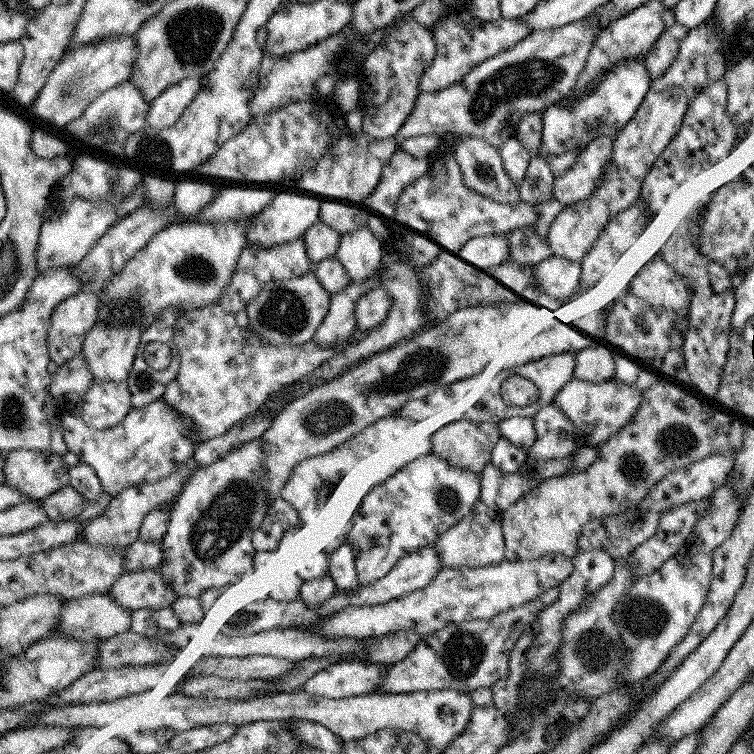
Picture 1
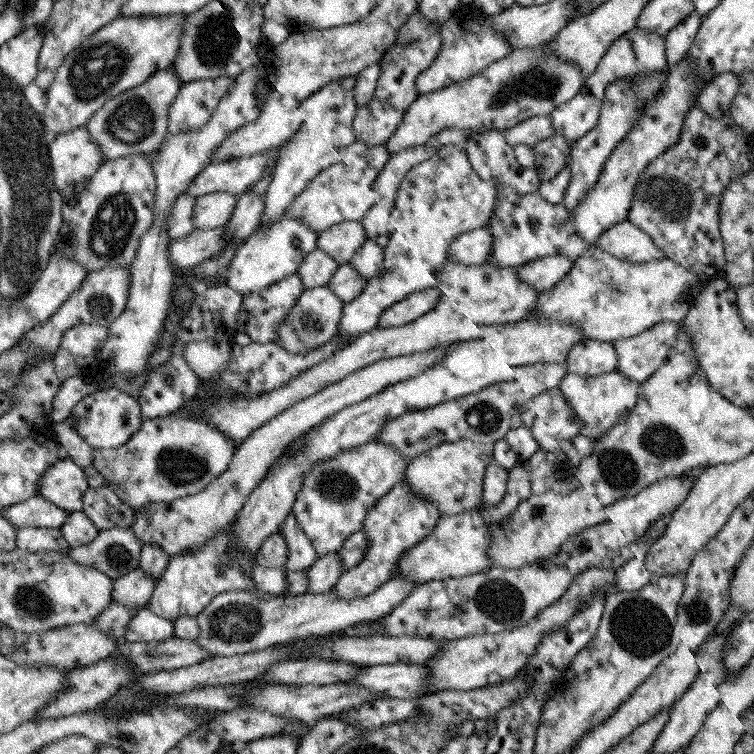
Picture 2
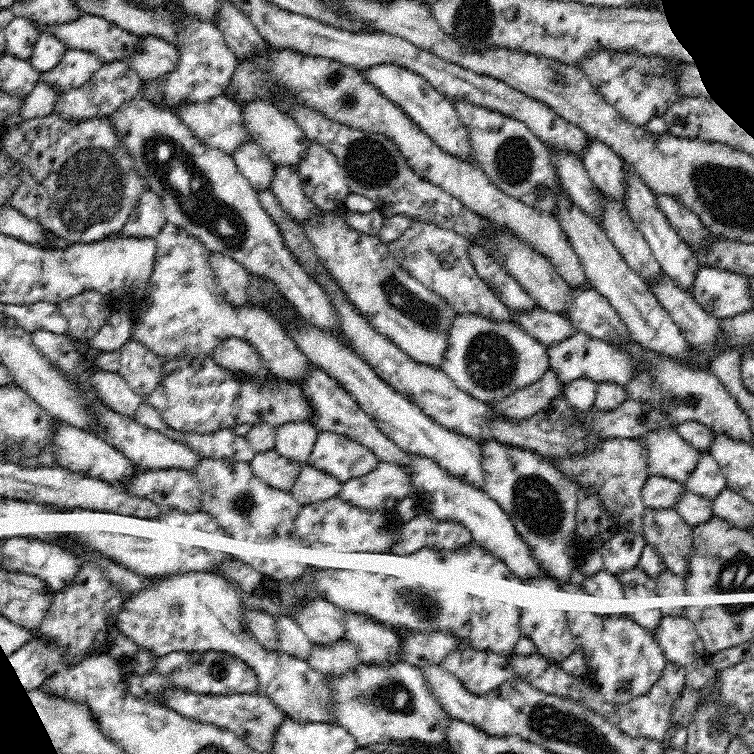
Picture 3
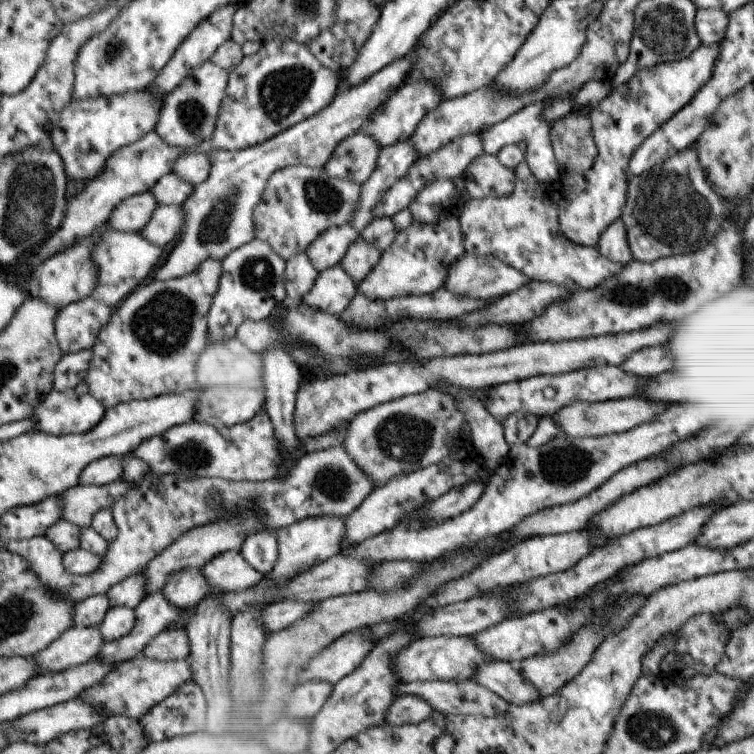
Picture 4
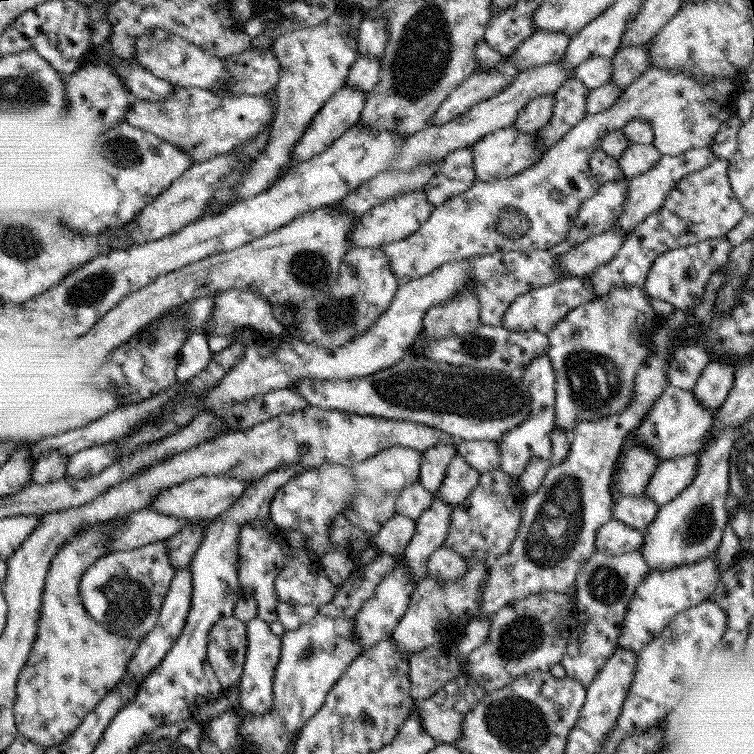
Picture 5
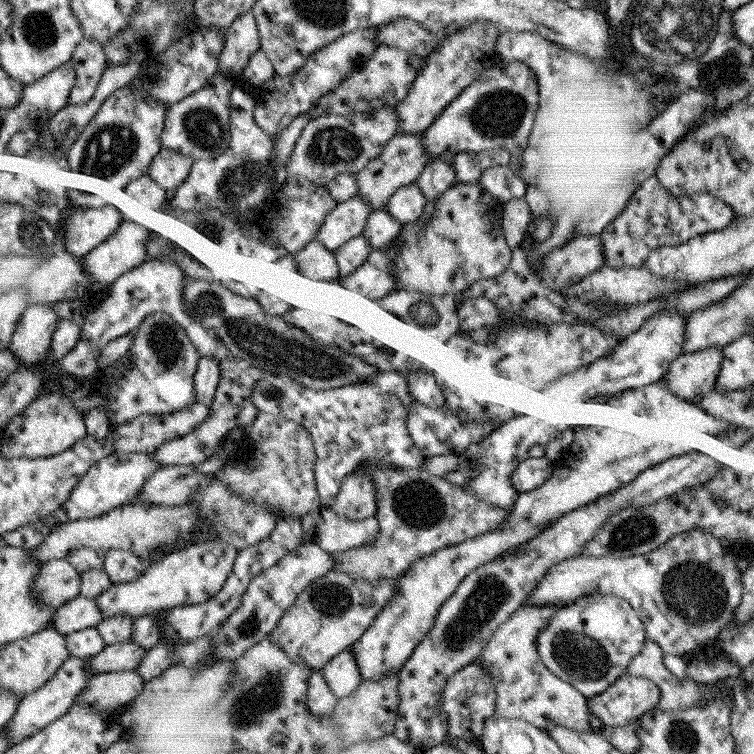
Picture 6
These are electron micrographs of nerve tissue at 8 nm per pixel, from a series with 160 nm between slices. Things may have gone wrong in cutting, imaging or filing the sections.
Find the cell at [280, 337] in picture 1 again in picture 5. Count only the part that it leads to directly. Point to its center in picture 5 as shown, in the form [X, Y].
[434, 461]

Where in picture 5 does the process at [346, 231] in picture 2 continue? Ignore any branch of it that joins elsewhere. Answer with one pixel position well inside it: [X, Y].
[459, 478]

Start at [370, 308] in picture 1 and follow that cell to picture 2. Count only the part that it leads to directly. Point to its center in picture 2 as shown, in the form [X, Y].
[415, 305]

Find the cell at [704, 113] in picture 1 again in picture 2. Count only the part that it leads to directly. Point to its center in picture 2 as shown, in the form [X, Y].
[676, 202]

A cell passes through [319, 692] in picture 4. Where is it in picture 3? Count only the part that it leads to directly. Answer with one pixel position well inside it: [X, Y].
[721, 291]

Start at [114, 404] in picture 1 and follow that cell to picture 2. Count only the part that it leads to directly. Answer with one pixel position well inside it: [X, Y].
[107, 419]

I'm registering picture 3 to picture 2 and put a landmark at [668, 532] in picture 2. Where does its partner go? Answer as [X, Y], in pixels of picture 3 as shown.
[381, 36]

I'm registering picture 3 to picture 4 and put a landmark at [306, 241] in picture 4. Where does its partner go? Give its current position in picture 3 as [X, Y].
[291, 498]

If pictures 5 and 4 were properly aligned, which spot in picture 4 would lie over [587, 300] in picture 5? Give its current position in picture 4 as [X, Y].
[156, 410]

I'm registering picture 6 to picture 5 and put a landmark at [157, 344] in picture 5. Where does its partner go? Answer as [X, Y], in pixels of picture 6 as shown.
[583, 462]

